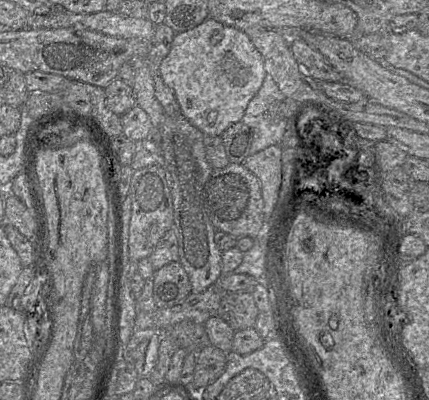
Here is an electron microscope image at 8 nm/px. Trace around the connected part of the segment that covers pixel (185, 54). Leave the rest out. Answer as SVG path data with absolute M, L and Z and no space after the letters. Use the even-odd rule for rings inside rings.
M210 17L193 29L174 35L158 73L173 91L182 115L204 135L210 136L220 136L228 126L242 119L247 105L260 89L266 75L263 58L248 35L243 30L224 25Z

